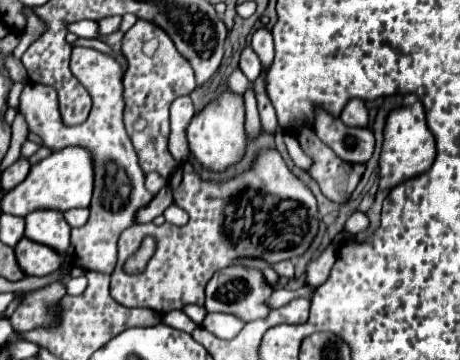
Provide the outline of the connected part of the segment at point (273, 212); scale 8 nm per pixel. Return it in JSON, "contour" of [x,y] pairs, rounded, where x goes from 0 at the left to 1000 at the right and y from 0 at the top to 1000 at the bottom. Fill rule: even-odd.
{"contour":[[[567,419],[550,469],[467,514],[459,503],[437,503],[415,453],[393,458],[393,514],[380,514],[380,492],[367,503],[376,525],[380,564],[411,592],[411,619],[402,631],[385,631],[372,619],[341,625],[289,625],[259,658],[259,725],[250,753],[241,758],[241,819],[254,842],[272,853],[324,853],[346,875],[367,869],[376,858],[393,858],[402,842],[441,847],[446,842],[446,792],[463,769],[467,753],[502,736],[515,714],[572,714],[585,731],[607,731],[620,719],[654,714],[680,675],[693,647],[693,608],[689,608],[689,553],[676,525],[641,492],[628,464],[620,458],[615,436],[602,419]],[[315,653],[328,653],[341,669],[341,697],[324,719],[311,758],[280,764],[272,758],[267,736],[280,714],[298,703]]]}

